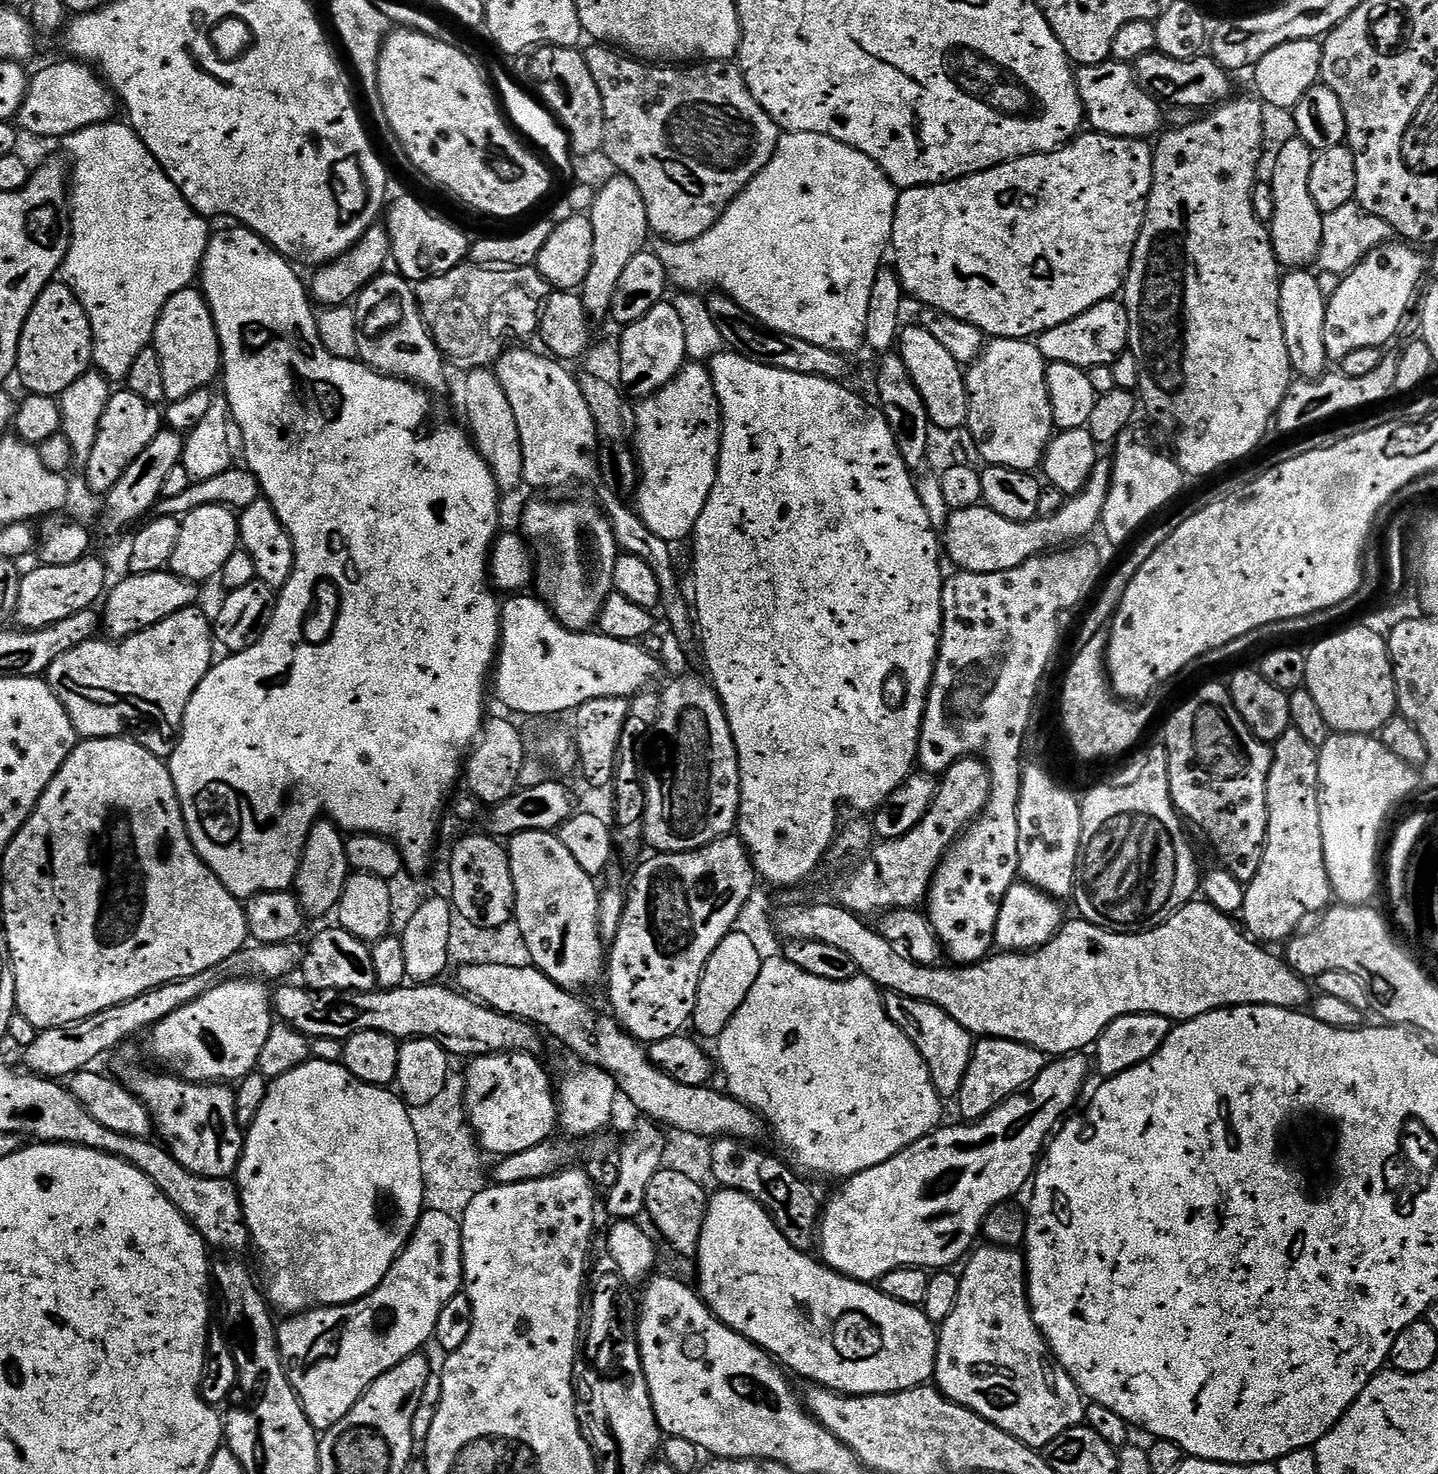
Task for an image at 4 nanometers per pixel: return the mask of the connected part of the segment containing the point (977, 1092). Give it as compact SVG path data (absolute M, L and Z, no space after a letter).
M980 1038L973 1043L972 1057L966 1066L966 1074L962 1078L962 1086L958 1103L965 1121L981 1120L986 1114L993 1112L1002 1102L1006 1102L1016 1092L1023 1092L1029 1084L1042 1074L1046 1057L1034 1046L1014 1042L1006 1038Z

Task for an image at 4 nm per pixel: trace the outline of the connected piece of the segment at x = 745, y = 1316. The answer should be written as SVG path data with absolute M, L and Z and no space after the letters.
M720 1188L716 1190L716 1193L713 1191L708 1197L708 1209L704 1215L704 1221L702 1222L702 1232L700 1234L700 1241L696 1247L696 1254L694 1257L694 1263L696 1263L696 1268L700 1271L700 1284L698 1283L698 1295L705 1304L708 1305L708 1308L712 1313L717 1316L722 1323L726 1325L727 1328L733 1328L738 1335L745 1336L745 1338L752 1344L757 1344L759 1348L764 1349L769 1356L775 1358L789 1373L797 1372L804 1380L812 1380L813 1385L819 1386L821 1388L829 1388L832 1392L841 1392L843 1396L885 1396L891 1392L905 1392L911 1388L918 1388L924 1385L927 1385L929 1381L933 1379L936 1375L936 1338L938 1335L937 1325L931 1324L930 1321L926 1318L923 1307L917 1306L915 1304L903 1304L898 1302L894 1298L890 1298L885 1292L881 1292L879 1287L873 1286L872 1284L863 1284L860 1280L852 1280L848 1276L843 1276L841 1272L836 1272L834 1269L829 1268L827 1264L821 1262L815 1255L809 1254L807 1251L795 1248L787 1238L782 1234L782 1230L778 1230L778 1226L774 1222L774 1218L770 1218L770 1214L767 1210L761 1206L758 1201L754 1198L750 1198L746 1194L742 1194L738 1190L730 1190L729 1188Z

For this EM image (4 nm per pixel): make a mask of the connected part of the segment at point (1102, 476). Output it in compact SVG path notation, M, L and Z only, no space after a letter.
M1097 462L1086 486L1075 496L1067 497L1063 501L1060 509L1052 516L1041 516L1035 520L1026 522L1014 522L1002 518L1002 514L994 514L986 506L977 506L975 508L957 508L949 515L947 524L942 529L942 548L950 559L956 563L957 569L966 572L1001 572L1010 570L1014 566L1022 566L1030 558L1047 554L1053 550L1063 549L1073 542L1080 542L1083 536L1088 536L1092 531L1097 531L1101 523L1108 491L1112 489L1112 465L1108 462Z

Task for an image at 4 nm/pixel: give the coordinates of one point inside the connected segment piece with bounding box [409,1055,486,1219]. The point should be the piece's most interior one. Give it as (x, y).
(452, 1177)

